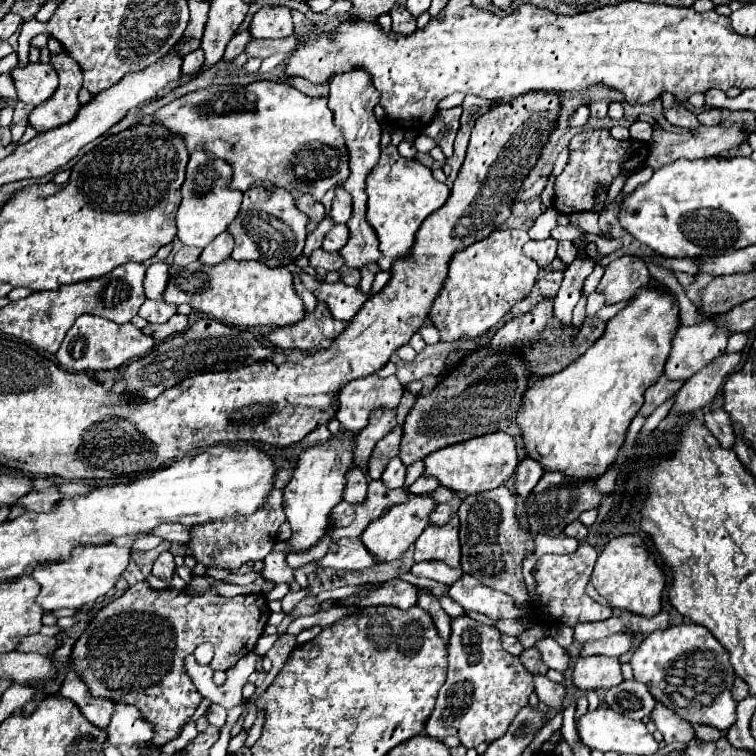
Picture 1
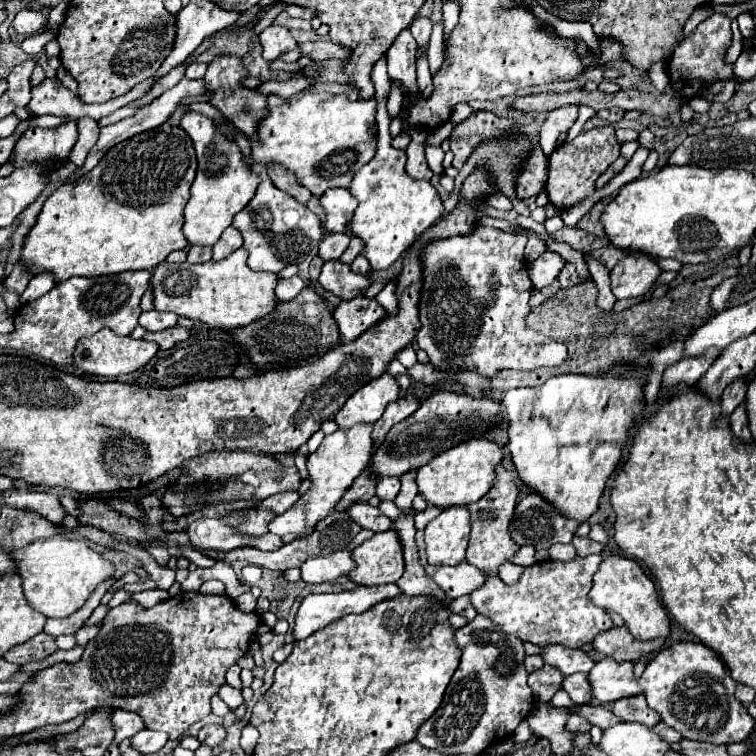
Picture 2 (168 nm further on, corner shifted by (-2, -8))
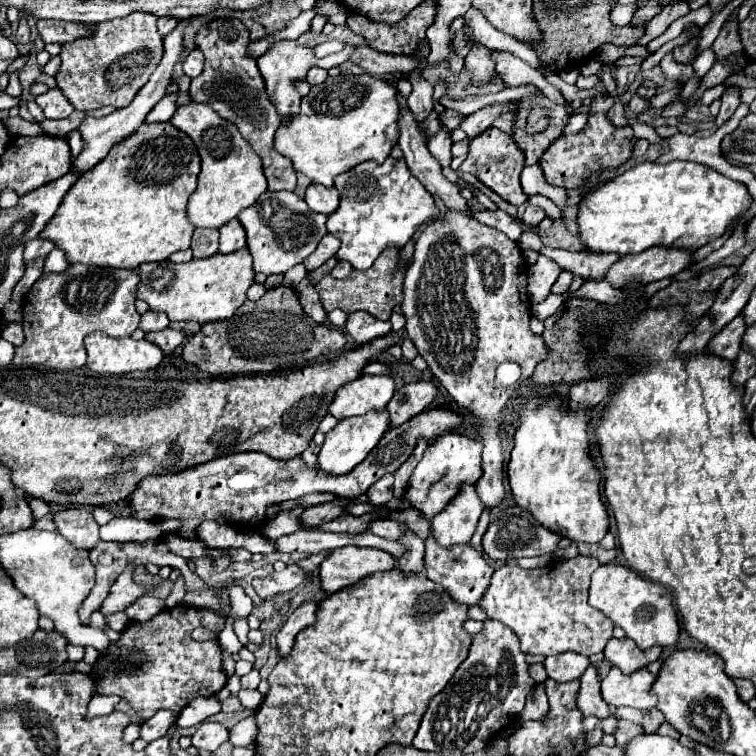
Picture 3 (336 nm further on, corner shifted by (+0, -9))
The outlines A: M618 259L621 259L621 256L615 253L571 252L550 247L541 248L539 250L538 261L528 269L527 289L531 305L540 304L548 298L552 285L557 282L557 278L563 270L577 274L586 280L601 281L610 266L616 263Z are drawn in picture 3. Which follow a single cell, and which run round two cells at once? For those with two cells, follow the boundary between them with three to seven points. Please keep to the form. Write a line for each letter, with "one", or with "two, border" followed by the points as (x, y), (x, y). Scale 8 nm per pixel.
A: two, border (539, 255), (549, 257), (563, 269)

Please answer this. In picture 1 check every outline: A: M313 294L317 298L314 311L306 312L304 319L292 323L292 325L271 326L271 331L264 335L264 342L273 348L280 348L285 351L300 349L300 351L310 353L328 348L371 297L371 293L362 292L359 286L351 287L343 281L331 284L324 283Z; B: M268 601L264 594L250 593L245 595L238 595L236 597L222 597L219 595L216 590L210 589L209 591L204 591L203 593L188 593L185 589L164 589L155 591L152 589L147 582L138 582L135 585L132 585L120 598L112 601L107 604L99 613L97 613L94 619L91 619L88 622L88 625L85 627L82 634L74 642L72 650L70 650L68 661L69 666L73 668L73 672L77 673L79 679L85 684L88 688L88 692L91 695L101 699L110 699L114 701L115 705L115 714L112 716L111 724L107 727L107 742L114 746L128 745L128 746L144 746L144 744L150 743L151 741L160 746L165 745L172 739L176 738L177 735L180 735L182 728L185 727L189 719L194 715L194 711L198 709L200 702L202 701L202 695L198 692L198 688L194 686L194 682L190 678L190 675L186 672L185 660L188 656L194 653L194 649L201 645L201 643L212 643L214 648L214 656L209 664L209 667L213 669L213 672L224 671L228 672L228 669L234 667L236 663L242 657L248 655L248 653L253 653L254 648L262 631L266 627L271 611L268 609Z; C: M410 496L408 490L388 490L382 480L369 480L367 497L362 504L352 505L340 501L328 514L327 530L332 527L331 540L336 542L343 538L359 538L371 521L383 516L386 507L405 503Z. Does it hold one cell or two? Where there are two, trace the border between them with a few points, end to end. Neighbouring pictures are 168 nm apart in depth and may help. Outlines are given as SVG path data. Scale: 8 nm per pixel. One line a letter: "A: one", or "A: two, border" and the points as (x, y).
A: two, border (317, 300), (320, 299), (336, 319), (347, 322)
B: two, border (116, 704), (120, 702), (135, 707), (152, 724), (153, 741)
C: one

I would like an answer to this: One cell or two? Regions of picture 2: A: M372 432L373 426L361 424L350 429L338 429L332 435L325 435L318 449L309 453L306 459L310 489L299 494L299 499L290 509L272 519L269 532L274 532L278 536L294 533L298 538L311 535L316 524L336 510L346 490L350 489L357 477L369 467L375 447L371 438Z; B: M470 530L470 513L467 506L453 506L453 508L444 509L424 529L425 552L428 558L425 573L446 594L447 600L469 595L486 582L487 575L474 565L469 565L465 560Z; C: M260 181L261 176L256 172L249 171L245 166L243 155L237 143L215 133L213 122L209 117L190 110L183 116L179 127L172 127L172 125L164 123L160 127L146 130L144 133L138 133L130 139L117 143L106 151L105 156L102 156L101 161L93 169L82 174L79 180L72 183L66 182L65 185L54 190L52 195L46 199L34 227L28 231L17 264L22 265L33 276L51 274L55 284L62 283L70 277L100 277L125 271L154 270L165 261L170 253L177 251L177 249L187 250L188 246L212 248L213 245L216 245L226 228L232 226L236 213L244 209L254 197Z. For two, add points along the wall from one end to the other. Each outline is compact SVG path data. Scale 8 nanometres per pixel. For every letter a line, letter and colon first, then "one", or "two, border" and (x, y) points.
A: one
B: two, border (464, 560), (453, 565), (428, 564)
C: two, border (180, 125), (191, 141), (196, 158), (195, 175), (182, 212), (181, 231), (189, 245)

